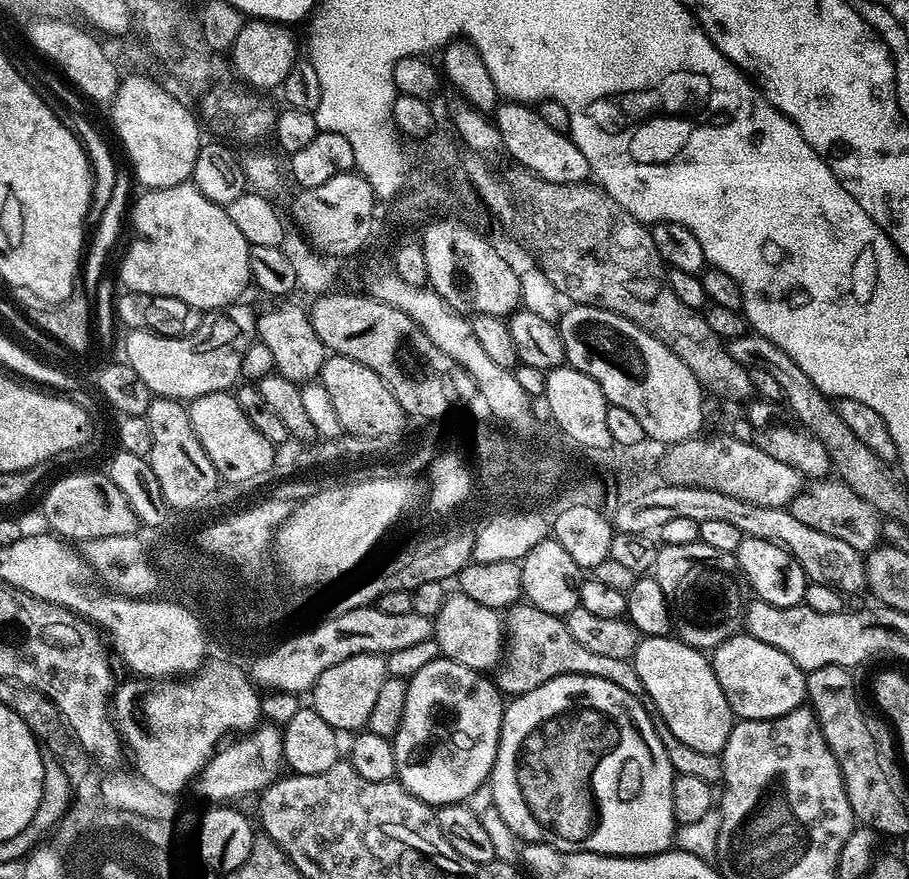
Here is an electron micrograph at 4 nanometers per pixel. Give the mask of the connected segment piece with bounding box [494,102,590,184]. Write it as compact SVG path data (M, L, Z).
M500 102L494 109L494 121L501 132L503 151L513 156L519 167L527 168L535 176L546 178L546 182L578 184L589 179L586 154L578 150L571 135L553 130L542 122L539 111L524 102Z

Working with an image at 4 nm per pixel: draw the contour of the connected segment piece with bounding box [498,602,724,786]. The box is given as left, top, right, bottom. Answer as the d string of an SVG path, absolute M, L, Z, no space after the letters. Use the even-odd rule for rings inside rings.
M521 602L506 612L506 664L510 667L498 679L501 693L509 697L521 696L546 682L559 676L593 676L606 678L608 684L622 686L626 694L638 698L642 710L650 718L650 726L654 726L654 734L662 742L666 750L666 758L670 758L670 766L676 776L691 774L694 778L702 778L702 782L716 786L724 779L724 762L717 754L702 754L702 750L694 750L694 746L686 746L678 738L674 738L674 730L670 730L666 718L662 718L662 710L658 710L658 702L650 698L646 686L642 686L642 678L638 678L635 667L629 661L609 658L603 654L594 654L587 646L582 646L570 634L563 619L554 614L546 614L532 607L527 602Z

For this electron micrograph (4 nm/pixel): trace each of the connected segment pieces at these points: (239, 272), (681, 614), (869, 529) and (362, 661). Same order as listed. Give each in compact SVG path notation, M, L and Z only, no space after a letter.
M191 182L141 193L130 208L136 237L120 264L123 287L129 292L182 298L182 302L201 310L227 308L250 284L250 246L238 226L230 222L227 207L210 202Z
M699 542L687 544L686 546L670 546L666 544L661 547L658 558L656 559L654 575L658 586L662 586L662 594L666 594L666 598L668 599L668 611L672 613L672 626L675 635L684 644L701 650L715 650L722 642L726 642L730 637L737 635L745 627L750 600L749 597L744 597L744 592L746 593L746 581L741 573L740 564L736 560L735 555L722 554L722 550L714 550L712 547Z
M824 478L812 489L801 490L793 498L790 511L805 526L814 526L814 530L822 530L822 534L830 534L834 538L842 538L842 542L850 542L854 550L867 554L881 543L885 521L879 509L875 508L864 497L844 484L839 478Z
M358 654L354 658L346 658L346 662L338 662L338 666L330 666L330 670L320 675L310 690L311 707L331 728L341 733L355 733L367 725L370 710L374 710L374 702L378 699L378 690L382 690L382 682L387 679L388 661L383 655Z

